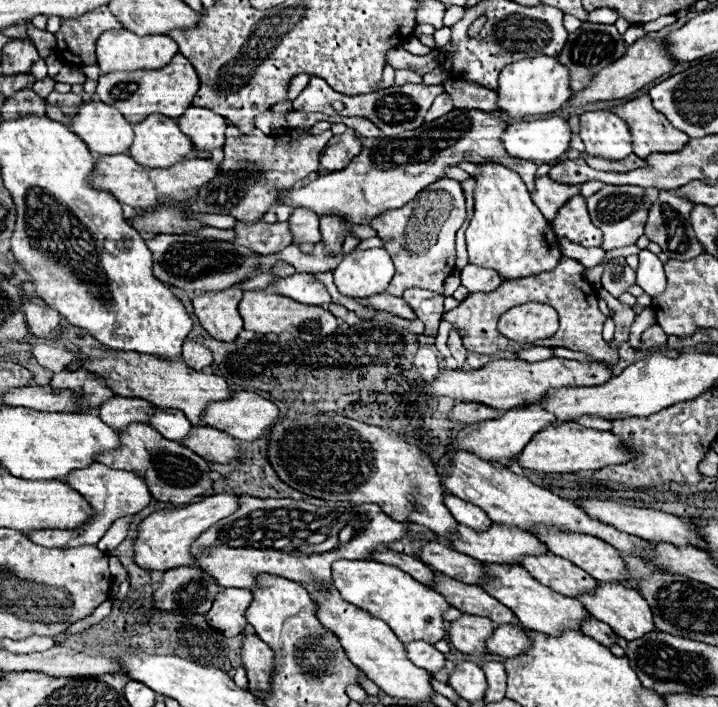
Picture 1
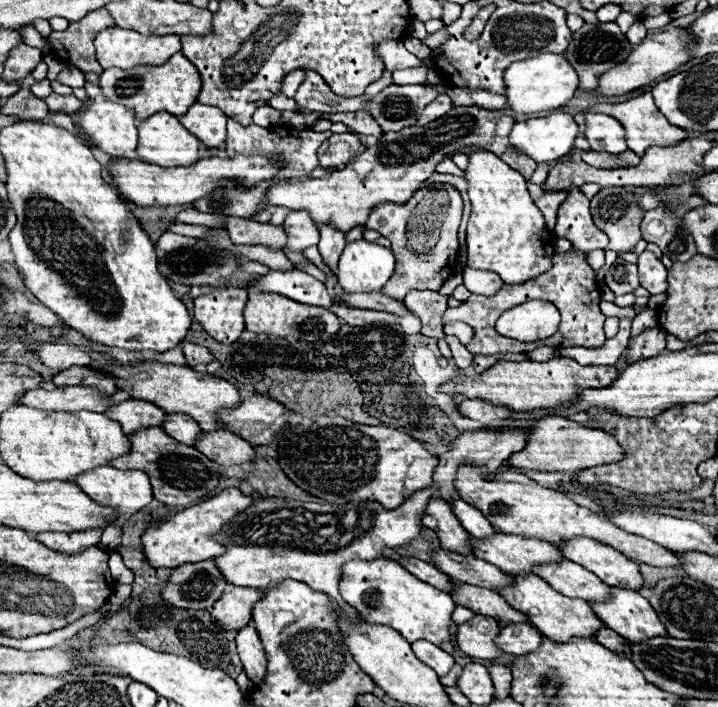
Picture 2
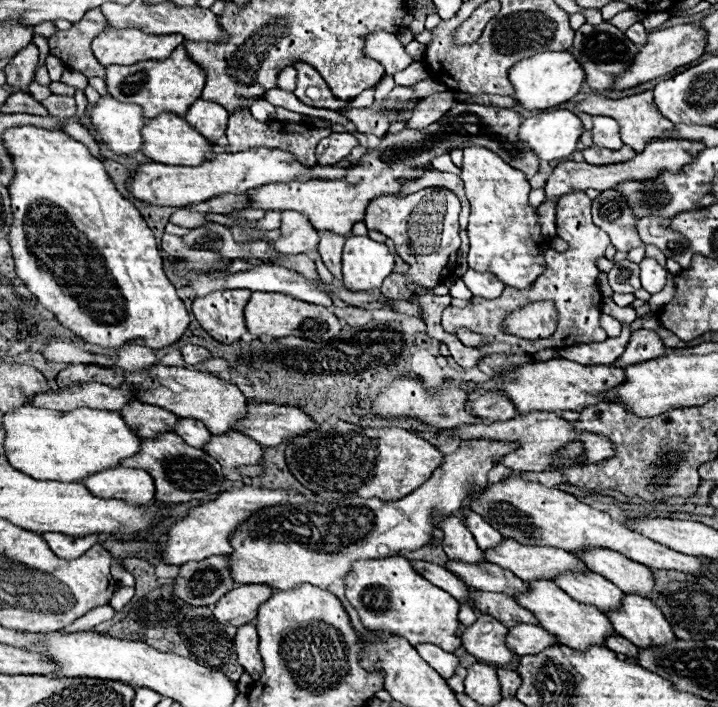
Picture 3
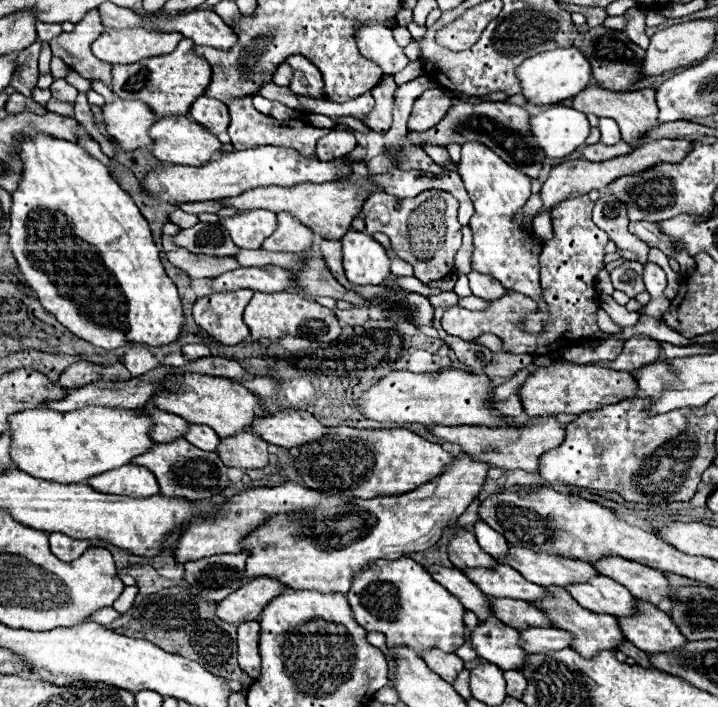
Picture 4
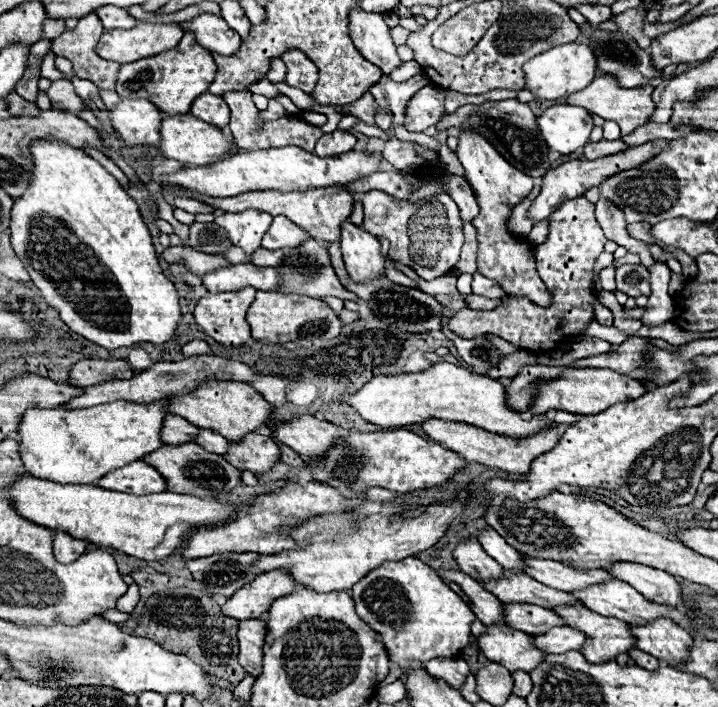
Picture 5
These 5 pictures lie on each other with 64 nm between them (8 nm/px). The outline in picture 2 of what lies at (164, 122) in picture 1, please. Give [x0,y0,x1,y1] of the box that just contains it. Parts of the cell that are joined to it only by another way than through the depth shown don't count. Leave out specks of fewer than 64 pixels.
[138,112,202,166]

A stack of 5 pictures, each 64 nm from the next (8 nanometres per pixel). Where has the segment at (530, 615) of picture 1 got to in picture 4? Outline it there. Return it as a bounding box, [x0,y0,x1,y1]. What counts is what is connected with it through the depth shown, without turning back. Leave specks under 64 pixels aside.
[536,586,650,668]

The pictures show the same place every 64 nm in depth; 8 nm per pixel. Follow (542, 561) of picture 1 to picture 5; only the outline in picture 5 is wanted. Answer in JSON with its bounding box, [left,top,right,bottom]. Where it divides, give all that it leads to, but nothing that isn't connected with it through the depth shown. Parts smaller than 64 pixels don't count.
[574,580,692,624]

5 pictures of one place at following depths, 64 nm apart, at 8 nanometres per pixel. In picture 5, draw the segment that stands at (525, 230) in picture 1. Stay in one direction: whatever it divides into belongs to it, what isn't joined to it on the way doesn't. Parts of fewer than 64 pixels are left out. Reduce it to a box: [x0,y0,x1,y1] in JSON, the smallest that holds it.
[458,128,552,306]

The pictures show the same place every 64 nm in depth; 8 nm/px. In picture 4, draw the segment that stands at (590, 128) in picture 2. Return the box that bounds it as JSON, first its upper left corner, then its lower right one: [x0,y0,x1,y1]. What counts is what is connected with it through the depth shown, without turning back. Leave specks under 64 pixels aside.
[598,118,620,146]

